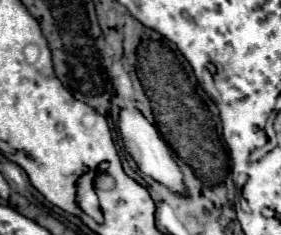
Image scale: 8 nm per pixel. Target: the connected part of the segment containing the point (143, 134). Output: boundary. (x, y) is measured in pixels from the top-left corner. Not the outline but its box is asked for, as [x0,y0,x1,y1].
[119,108,187,196]

